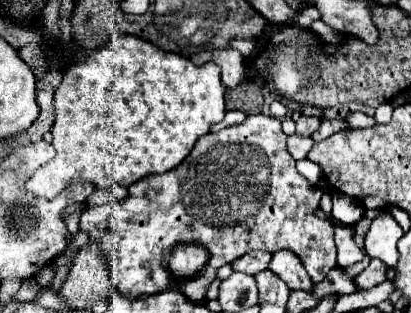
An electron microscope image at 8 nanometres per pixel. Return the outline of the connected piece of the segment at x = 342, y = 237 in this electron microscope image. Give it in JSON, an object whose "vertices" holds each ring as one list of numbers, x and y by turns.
{"vertices":[[336,223,334,231,336,231,336,247,338,247,338,265,350,267,360,263,364,259,364,253,358,249,358,245,352,239,354,229]]}

